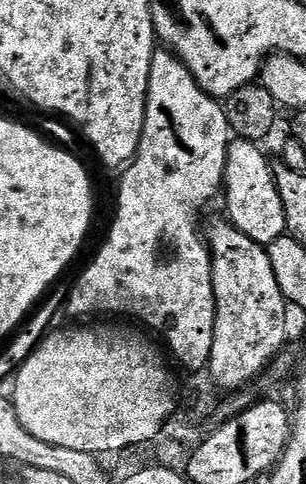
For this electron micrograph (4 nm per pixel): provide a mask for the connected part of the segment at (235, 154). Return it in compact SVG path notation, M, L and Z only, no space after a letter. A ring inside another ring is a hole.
M232 138L227 154L227 164L223 174L223 191L227 195L226 218L245 237L268 245L287 234L285 221L285 205L281 201L281 193L277 193L273 163L267 160L259 143L250 143L247 139Z

